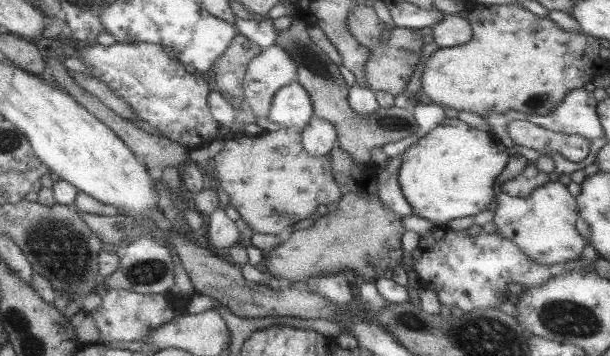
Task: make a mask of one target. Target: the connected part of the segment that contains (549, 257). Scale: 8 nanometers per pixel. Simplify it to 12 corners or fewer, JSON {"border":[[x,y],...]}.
{"border":[[512,155],[494,183],[494,224],[536,264],[577,260],[576,197],[548,181],[530,196],[502,185],[530,162]]}

